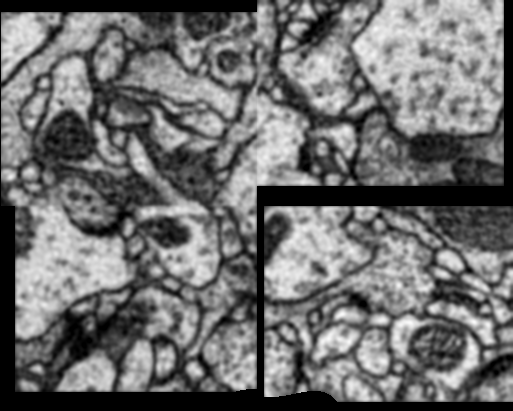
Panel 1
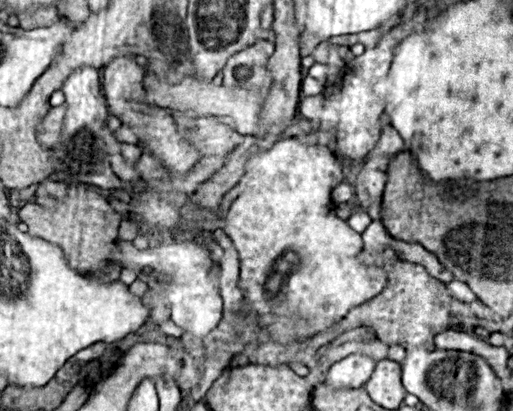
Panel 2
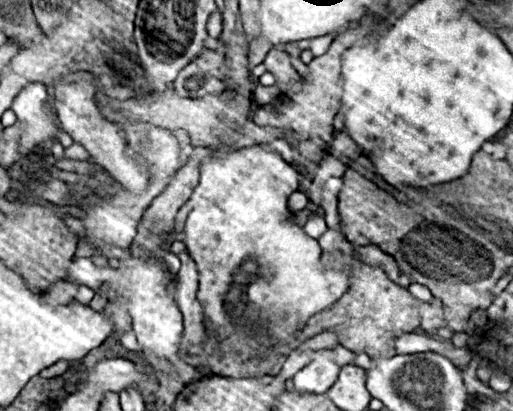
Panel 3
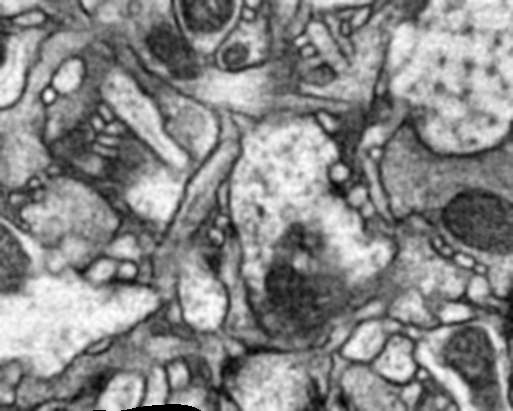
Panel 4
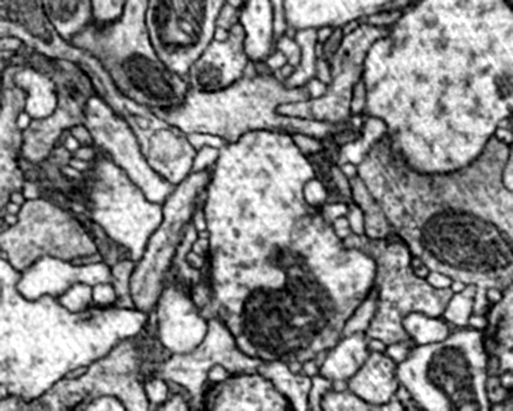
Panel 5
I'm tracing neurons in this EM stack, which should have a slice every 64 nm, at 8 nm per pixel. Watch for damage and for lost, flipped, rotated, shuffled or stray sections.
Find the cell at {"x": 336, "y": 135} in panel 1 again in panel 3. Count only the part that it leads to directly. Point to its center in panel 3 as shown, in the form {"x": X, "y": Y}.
{"x": 332, "y": 188}

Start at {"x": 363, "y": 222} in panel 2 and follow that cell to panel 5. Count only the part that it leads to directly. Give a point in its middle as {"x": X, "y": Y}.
{"x": 331, "y": 213}

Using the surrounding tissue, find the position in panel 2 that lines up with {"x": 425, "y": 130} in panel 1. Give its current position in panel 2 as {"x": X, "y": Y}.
{"x": 450, "y": 171}

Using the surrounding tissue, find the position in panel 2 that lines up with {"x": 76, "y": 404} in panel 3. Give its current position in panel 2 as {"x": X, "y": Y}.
{"x": 112, "y": 387}

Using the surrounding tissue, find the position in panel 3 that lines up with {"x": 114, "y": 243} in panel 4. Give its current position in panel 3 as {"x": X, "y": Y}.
{"x": 70, "y": 267}

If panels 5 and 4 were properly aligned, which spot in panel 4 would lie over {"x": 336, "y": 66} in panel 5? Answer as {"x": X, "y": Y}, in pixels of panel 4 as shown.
{"x": 362, "y": 46}

